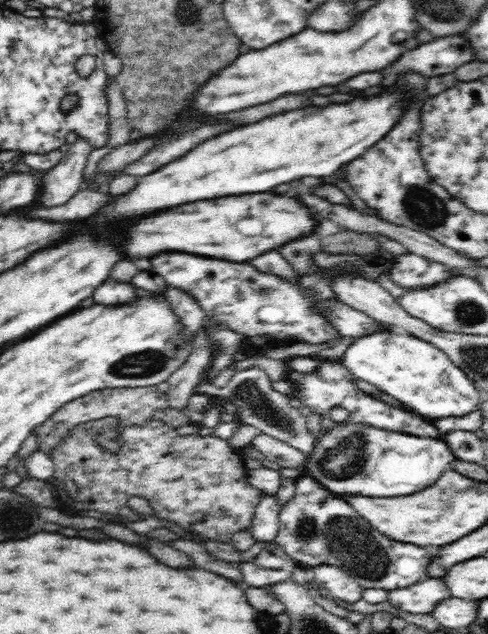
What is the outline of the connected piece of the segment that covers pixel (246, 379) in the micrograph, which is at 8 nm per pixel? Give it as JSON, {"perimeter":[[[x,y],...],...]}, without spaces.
{"perimeter":[[[248,367],[244,371],[236,372],[226,387],[214,389],[210,381],[204,381],[194,386],[193,393],[208,397],[224,397],[227,402],[236,405],[236,415],[243,425],[253,425],[261,429],[261,433],[269,435],[278,441],[289,444],[310,458],[314,453],[318,439],[316,434],[306,432],[306,420],[298,409],[290,406],[290,396],[272,390],[269,376],[260,367]]]}

